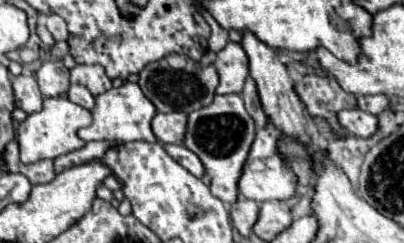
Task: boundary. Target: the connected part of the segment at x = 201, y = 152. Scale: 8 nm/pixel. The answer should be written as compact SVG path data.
M239 94L215 96L213 104L191 112L187 120L185 146L199 156L205 166L205 172L211 176L211 192L219 200L231 204L237 200L237 180L241 176L241 168L249 154L249 148L255 138L255 126L251 116L245 112L243 100Z

